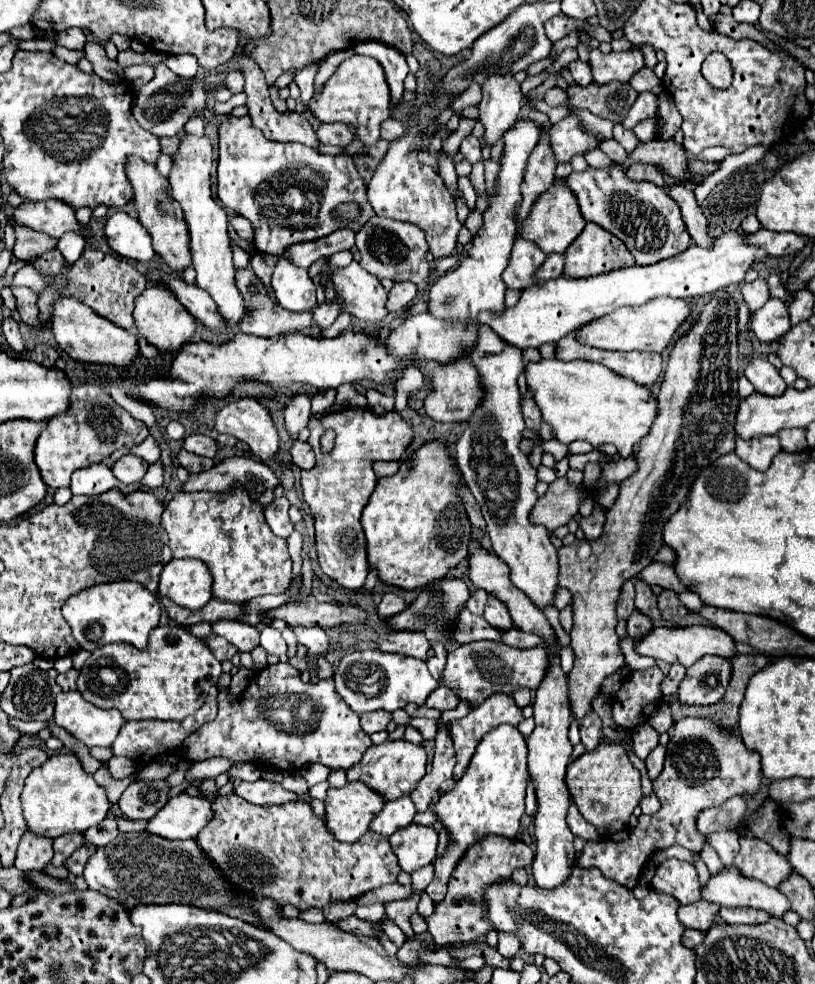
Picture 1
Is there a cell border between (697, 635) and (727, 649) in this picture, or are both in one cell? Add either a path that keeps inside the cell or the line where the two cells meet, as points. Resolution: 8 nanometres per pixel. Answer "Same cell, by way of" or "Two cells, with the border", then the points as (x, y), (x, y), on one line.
Same cell, by way of (712, 643)

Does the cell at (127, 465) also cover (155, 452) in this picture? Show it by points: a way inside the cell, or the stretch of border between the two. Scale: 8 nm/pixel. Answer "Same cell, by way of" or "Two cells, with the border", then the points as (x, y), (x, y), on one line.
Two cells, with the border (111, 467), (114, 467), (114, 464), (122, 456), (125, 456), (126, 454), (135, 454), (135, 456), (142, 458), (149, 465)

